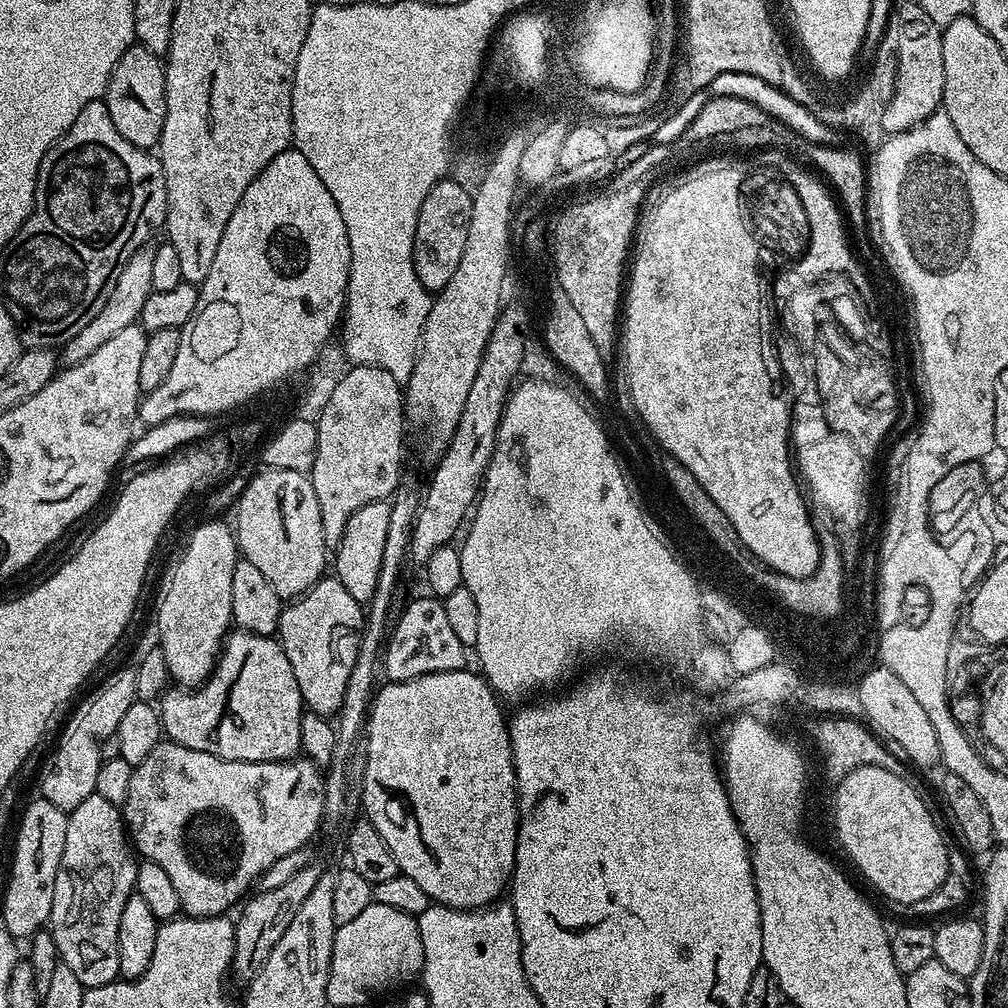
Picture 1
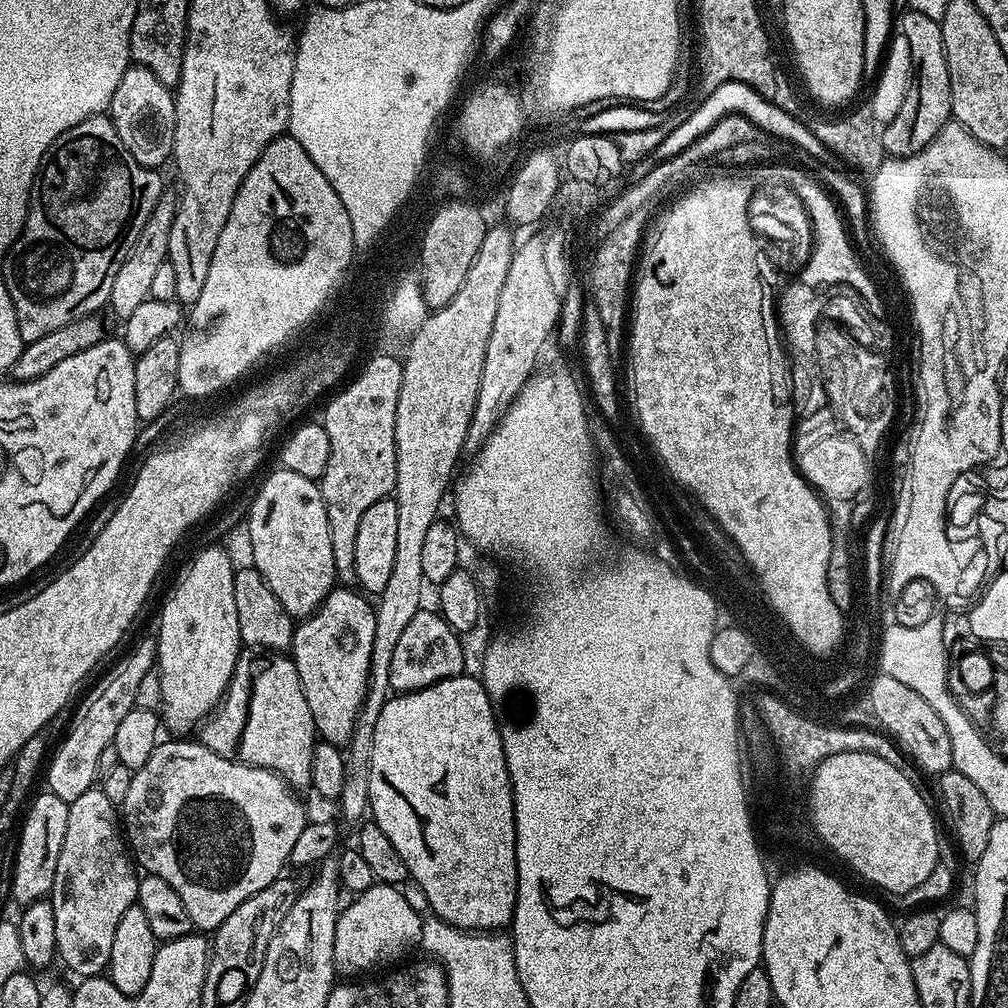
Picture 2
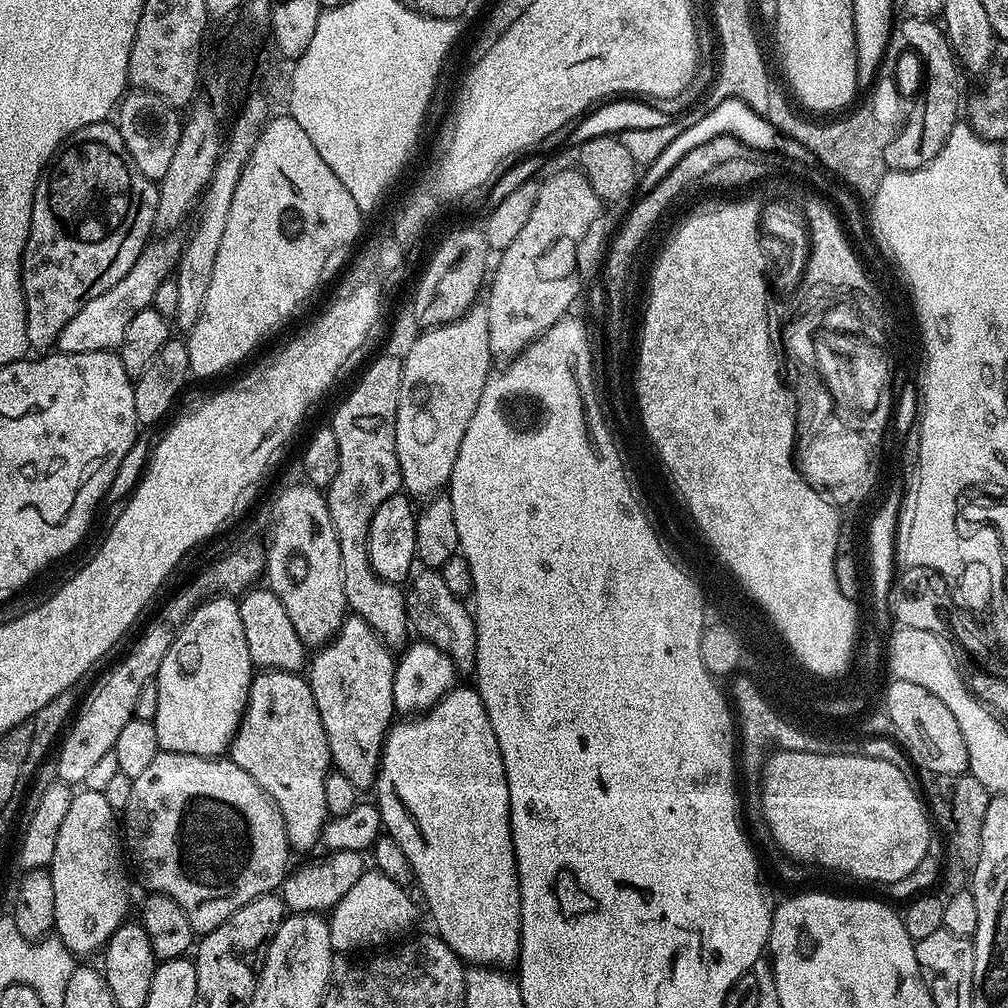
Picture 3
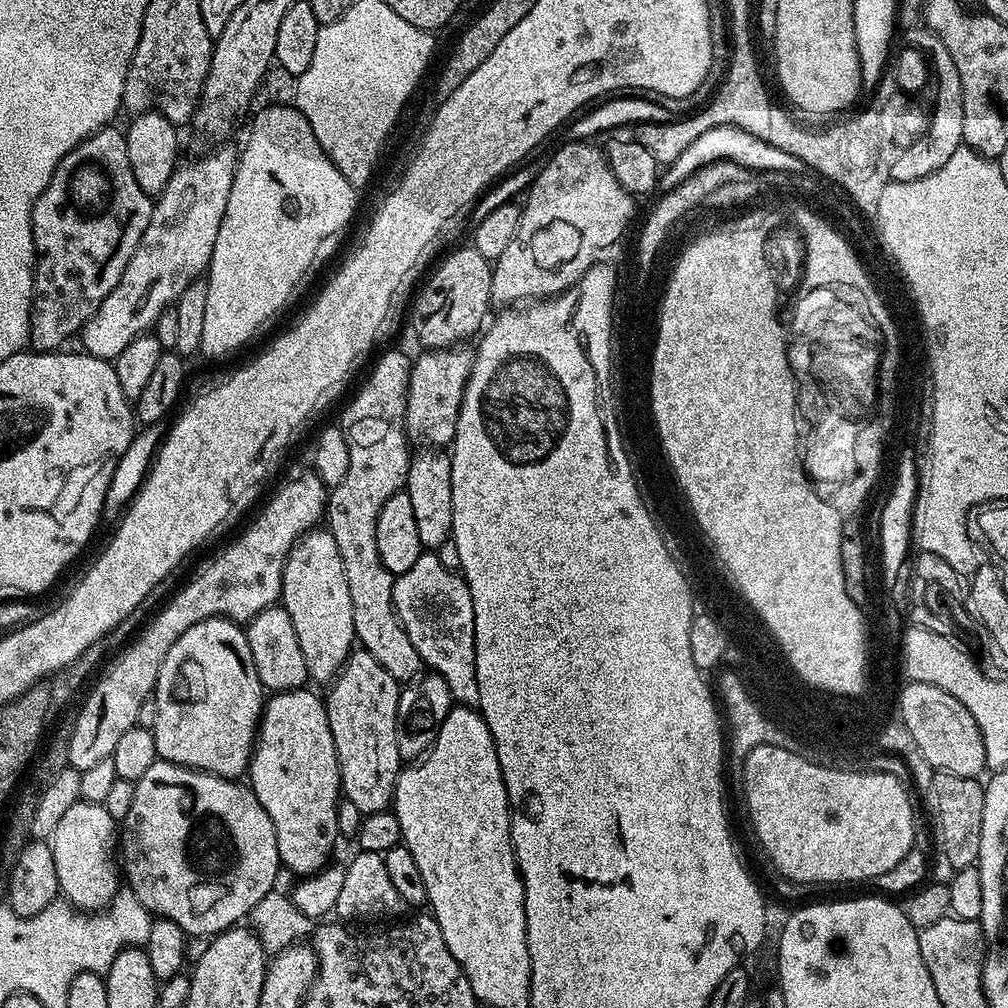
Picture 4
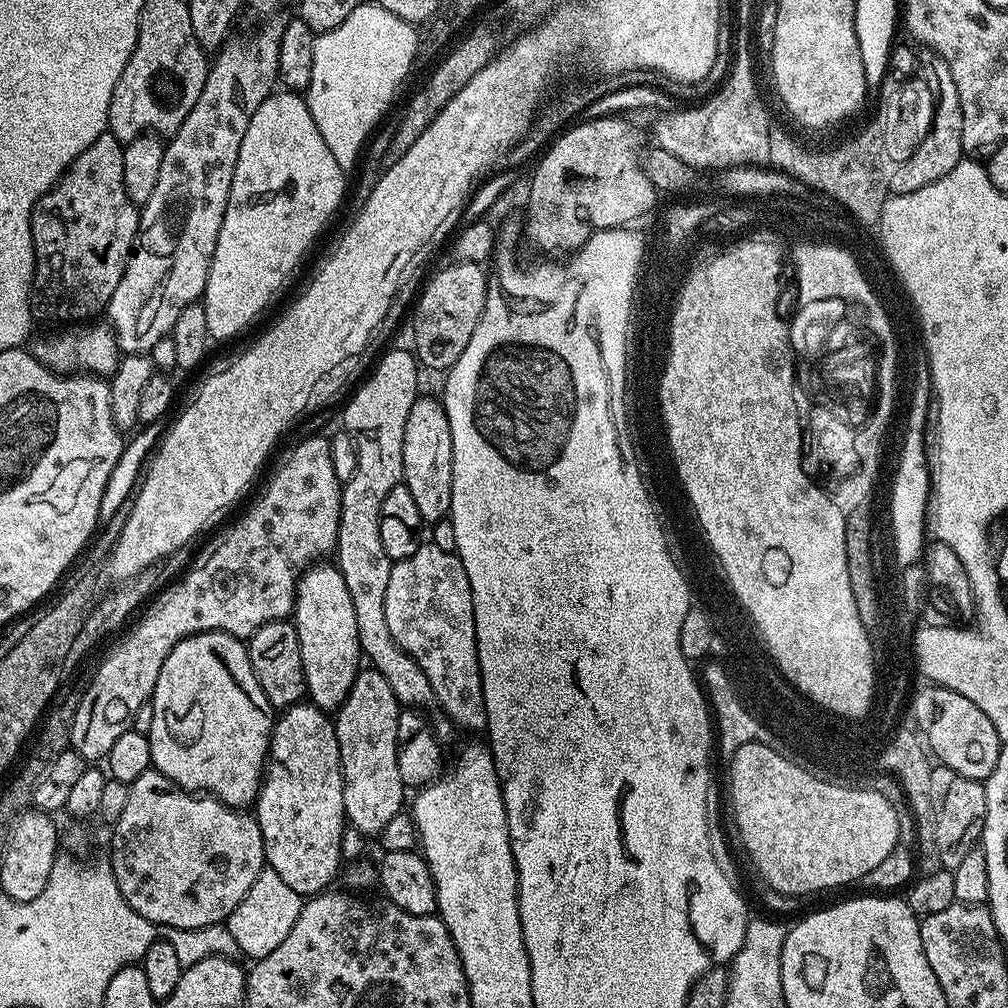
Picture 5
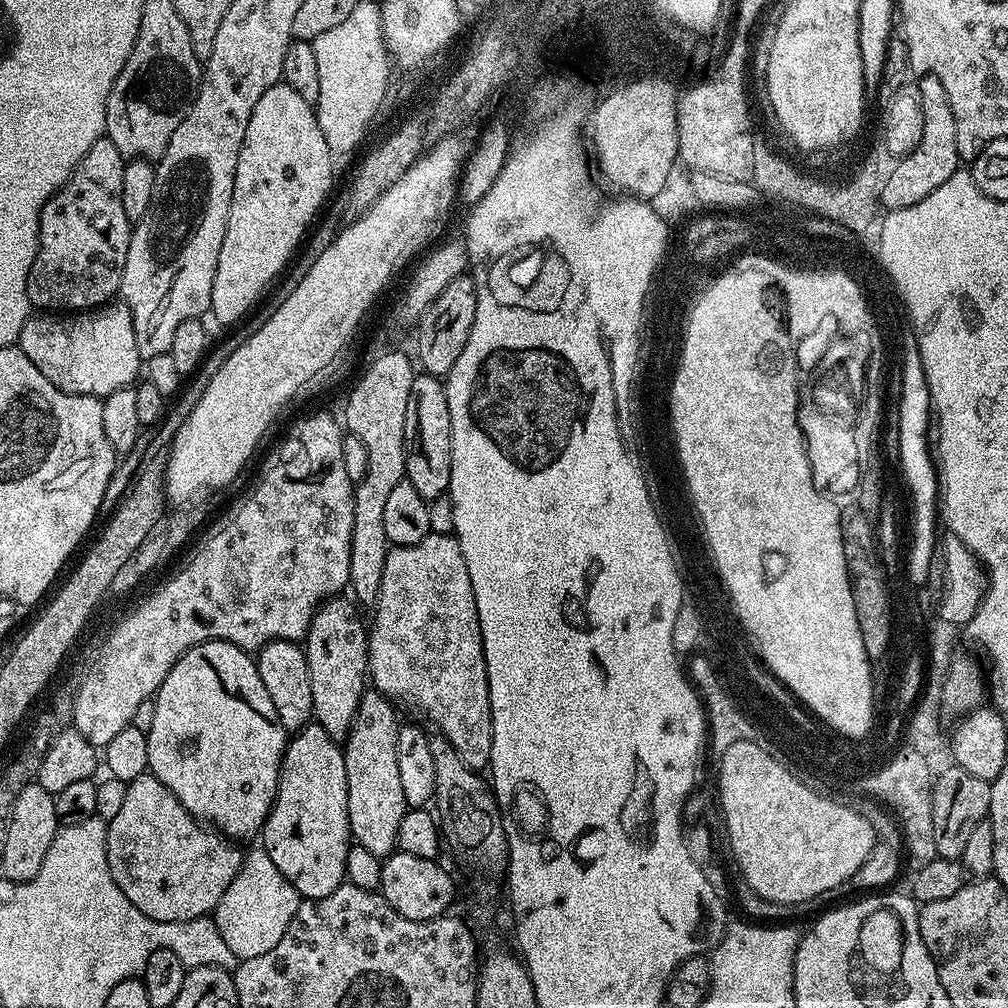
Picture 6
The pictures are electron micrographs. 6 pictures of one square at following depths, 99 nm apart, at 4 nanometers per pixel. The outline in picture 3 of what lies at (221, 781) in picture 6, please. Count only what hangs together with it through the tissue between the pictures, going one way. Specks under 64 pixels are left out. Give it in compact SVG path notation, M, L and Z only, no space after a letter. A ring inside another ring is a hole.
M221 594L197 604L181 624L166 658L162 658L162 666L154 681L158 690L158 710L154 723L161 749L178 754L223 757L229 751L232 737L244 716L253 675L254 665L250 649L246 647L246 633L242 631L239 603L231 595Z

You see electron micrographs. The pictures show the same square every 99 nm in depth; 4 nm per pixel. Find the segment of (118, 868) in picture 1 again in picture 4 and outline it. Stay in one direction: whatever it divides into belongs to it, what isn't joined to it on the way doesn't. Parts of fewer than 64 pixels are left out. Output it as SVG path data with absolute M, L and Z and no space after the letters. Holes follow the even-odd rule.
M77 800L54 826L50 843L63 899L85 912L108 907L118 891L118 822L110 818L104 805Z

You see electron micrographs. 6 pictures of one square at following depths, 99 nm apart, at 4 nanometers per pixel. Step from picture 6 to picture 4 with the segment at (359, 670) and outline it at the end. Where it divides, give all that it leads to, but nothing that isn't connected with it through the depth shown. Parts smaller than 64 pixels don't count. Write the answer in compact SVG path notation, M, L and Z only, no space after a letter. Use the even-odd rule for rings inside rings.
M313 530L300 537L290 550L284 563L280 600L290 614L290 622L294 622L294 634L298 634L298 646L302 646L302 658L306 658L309 681L331 685L357 643L350 586L346 583L342 554L338 554L331 532Z

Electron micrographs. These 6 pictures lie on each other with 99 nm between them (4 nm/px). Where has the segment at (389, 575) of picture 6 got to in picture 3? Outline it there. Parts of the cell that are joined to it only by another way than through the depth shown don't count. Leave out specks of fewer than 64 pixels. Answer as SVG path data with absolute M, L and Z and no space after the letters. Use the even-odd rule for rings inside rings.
M424 570L421 573L421 576L413 575L406 588L411 631L445 652L456 663L457 673L471 673L476 667L476 622L469 605L446 586L439 571Z

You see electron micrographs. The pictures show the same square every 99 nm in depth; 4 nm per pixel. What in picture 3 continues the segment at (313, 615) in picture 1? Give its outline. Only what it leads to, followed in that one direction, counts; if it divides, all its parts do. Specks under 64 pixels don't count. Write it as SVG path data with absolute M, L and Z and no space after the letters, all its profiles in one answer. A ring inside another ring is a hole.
M352 614L342 622L336 636L313 656L306 664L306 679L322 718L322 730L326 730L335 771L345 775L357 790L371 789L380 771L384 738L396 712L393 653L361 616Z

